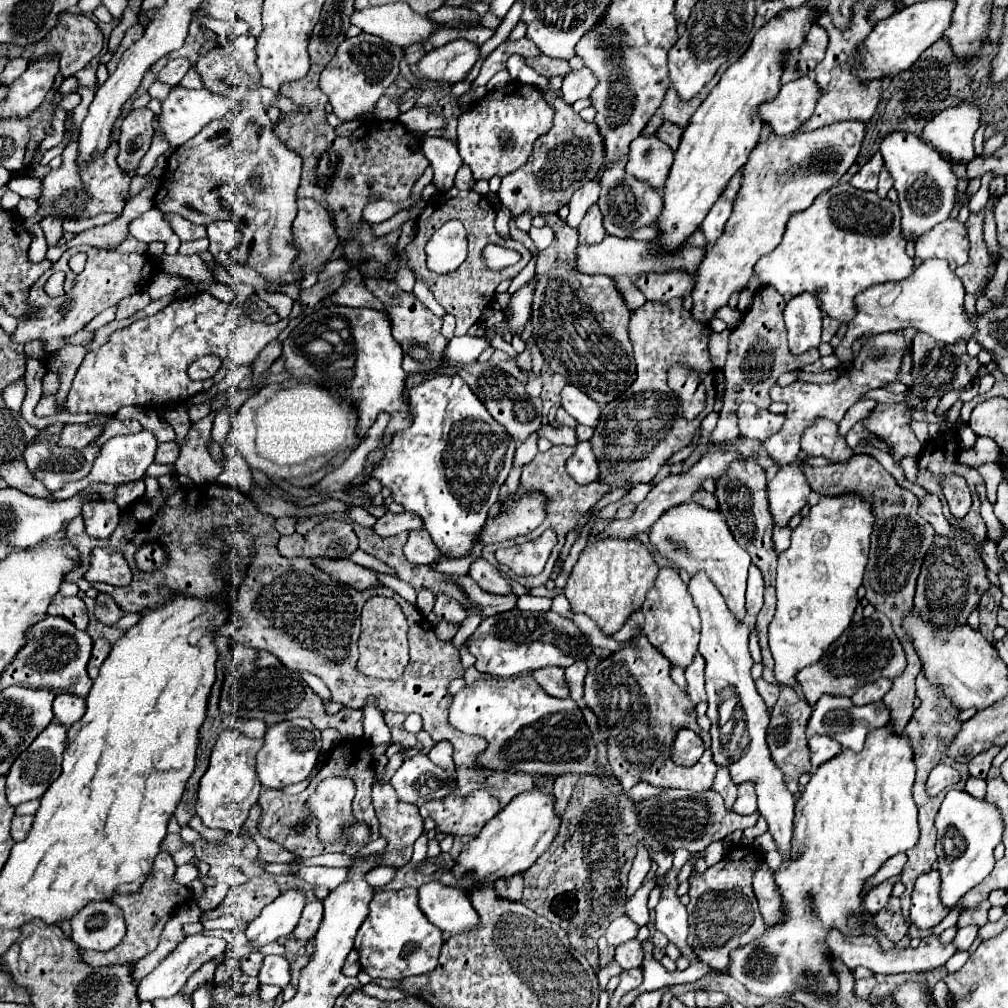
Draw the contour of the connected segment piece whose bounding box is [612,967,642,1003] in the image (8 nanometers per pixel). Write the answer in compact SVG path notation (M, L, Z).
M640 967L630 969L630 971L622 971L622 975L620 975L620 985L616 987L616 991L614 991L614 995L612 995L612 1001L614 1001L614 1003L620 1001L628 991L632 991L632 989L636 989L636 987L640 987L640 985L642 985L642 969L640 969Z

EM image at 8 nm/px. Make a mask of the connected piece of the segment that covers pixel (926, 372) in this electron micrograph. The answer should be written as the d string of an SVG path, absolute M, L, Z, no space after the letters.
M918 333L912 341L912 387L908 387L906 393L918 395L922 399L930 399L930 397L940 397L948 391L960 391L964 389L970 381L976 379L980 363L978 359L970 357L966 353L966 343L964 341L956 341L954 345L946 345L946 343L936 343L930 335L926 333Z

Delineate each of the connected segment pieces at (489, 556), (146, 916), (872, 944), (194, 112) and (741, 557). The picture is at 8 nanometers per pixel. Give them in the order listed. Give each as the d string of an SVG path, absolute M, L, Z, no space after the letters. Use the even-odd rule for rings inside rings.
M554 445L550 451L546 451L546 453L538 453L538 455L536 455L528 465L524 465L524 469L522 469L520 489L540 489L540 491L544 491L544 493L550 497L548 515L546 515L544 523L542 523L536 531L532 531L530 535L522 535L522 537L516 537L516 539L504 541L504 543L496 543L496 545L488 545L488 547L482 549L482 557L484 557L488 563L492 563L492 565L498 567L502 573L506 573L510 579L518 581L520 585L524 585L524 587L528 587L528 589L538 587L538 585L544 585L544 583L548 581L550 571L552 571L552 567L554 567L554 561L556 561L556 557L558 557L558 553L560 553L560 549L562 549L562 545L564 545L564 537L566 537L566 533L578 525L578 521L588 513L588 509L590 509L590 507L592 507L592 505L594 505L594 503L596 503L606 491L610 491L610 487L608 487L606 483L600 483L600 481L596 481L596 483L588 483L588 485L578 485L578 483L566 473L564 463L566 463L566 459L572 455L572 451L574 451L574 447ZM546 529L554 529L554 531L558 533L558 543L556 543L556 547L554 547L554 551L552 551L552 555L550 555L550 559L548 559L544 571L542 571L540 575L534 575L534 577L522 577L522 575L516 575L514 571L510 571L508 567L496 563L496 559L494 559L494 551L496 551L496 549L500 549L500 547L512 547L512 545L518 545L518 543L524 543L524 541L536 539L536 537L542 535L542 531L546 531Z
M160 851L154 859L154 867L148 875L148 879L144 881L144 885L130 895L114 895L112 903L116 903L122 913L124 913L124 921L126 921L126 935L124 939L110 951L86 951L84 953L84 961L88 961L90 965L112 965L112 963L126 963L126 961L138 961L142 959L146 953L150 953L156 948L157 940L164 928L164 923L170 919L172 915L172 905L180 905L188 899L186 895L186 887L176 885L172 881L176 871L176 863L172 859L170 853Z
M832 929L830 933L826 933L826 945L830 947L832 955L838 957L840 961L844 961L850 969L856 969L856 967L862 965L862 967L866 967L866 969L870 969L870 971L874 971L874 973L930 971L930 969L942 967L942 965L956 953L956 949L952 949L952 943L942 945L942 943L938 941L938 937L934 937L934 935L924 937L918 949L912 949L912 947L898 949L898 947L894 947L894 949L886 951L886 949L882 949L882 947L878 945L878 941L872 939L872 937L862 937L862 935L852 937L852 935L846 935L846 933L838 931L838 929Z
M176 87L174 93L170 93L168 99L162 101L160 127L166 133L166 139L170 141L170 145L172 147L180 147L188 139L192 139L196 133L200 133L210 121L222 119L222 117L226 117L232 111L236 111L236 103L232 99L228 99L226 95L212 93L208 89L190 91L190 89L184 89L184 87Z
M694 501L680 503L664 511L662 517L654 521L648 533L648 541L658 555L672 561L676 569L684 569L688 575L696 575L704 571L708 579L718 587L724 595L726 605L740 619L746 617L744 611L744 591L746 591L746 575L750 567L748 553L732 539L732 533L718 511L710 511Z

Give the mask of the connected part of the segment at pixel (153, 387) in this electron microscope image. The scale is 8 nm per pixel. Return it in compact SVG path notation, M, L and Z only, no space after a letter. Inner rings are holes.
M200 293L172 301L156 315L132 323L126 327L126 335L114 331L102 347L88 351L78 367L68 393L68 413L116 413L126 405L150 405L150 409L160 409L164 405L184 403L190 397L208 391L232 369L228 343L234 329L242 325L244 319L246 313L240 307ZM210 353L222 359L218 373L206 381L188 379L188 365Z

